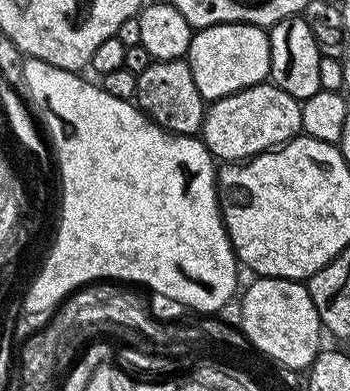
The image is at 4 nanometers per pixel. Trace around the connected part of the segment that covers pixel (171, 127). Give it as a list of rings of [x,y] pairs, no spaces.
[[[172,59],[171,61],[154,61],[143,69],[143,73],[137,77],[137,98],[136,106],[140,107],[154,123],[172,133],[172,135],[196,136],[201,130],[205,120],[207,101],[199,93],[199,88],[195,85],[195,77],[191,77],[191,69],[185,59]]]

